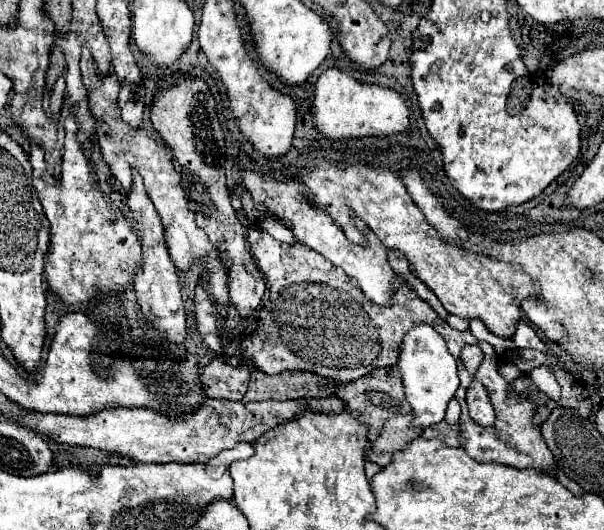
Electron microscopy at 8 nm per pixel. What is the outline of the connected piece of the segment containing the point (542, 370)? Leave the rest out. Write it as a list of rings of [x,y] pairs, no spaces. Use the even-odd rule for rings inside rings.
[[[544,365],[536,367],[536,369],[530,371],[530,377],[532,377],[534,385],[542,393],[546,393],[554,401],[560,401],[560,385],[558,385],[558,381],[556,381],[556,377],[554,377],[554,373],[552,373],[550,367],[544,367]]]

